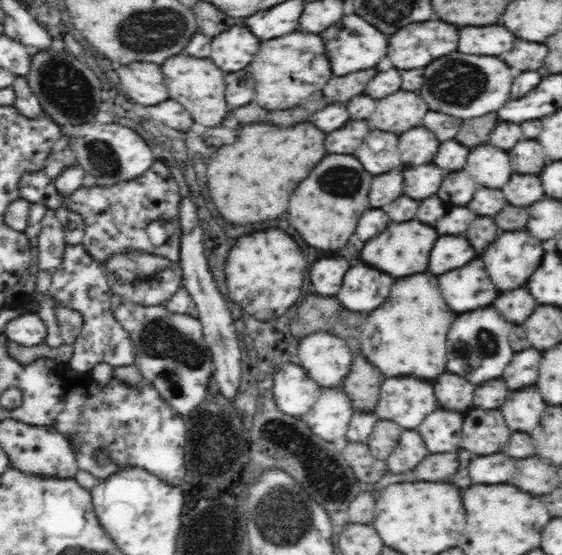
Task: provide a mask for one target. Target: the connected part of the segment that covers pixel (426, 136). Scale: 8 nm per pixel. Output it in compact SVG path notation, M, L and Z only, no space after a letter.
M412 128L404 134L400 134L400 152L402 162L406 166L420 166L426 162L432 162L440 146L440 140L428 130L428 128Z

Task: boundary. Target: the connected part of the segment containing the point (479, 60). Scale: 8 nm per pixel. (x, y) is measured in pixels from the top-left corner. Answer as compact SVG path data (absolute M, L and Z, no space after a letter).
M462 52L448 54L442 60L434 60L428 68L424 68L424 78L426 84L420 88L420 92L428 102L428 108L462 120L496 112L510 100L510 86L514 82L512 68L496 56L474 56Z

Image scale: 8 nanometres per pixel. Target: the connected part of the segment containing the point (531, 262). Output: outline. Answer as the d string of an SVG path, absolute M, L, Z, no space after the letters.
M504 232L484 250L482 262L486 264L486 270L488 270L488 276L490 276L492 284L500 292L506 292L506 290L524 286L528 282L530 274L540 266L542 256L544 256L542 242L536 240L534 236L530 236L528 232Z

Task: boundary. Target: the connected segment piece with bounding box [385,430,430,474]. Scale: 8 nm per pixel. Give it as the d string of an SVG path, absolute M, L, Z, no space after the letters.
M406 430L398 442L398 446L394 448L394 452L390 454L390 458L385 461L390 468L390 472L394 474L402 474L412 470L414 466L418 466L430 452L426 452L426 444L422 440L422 436L416 430Z

